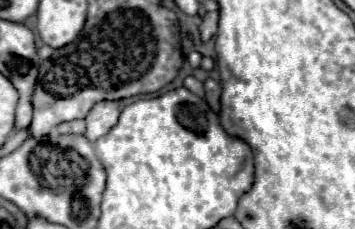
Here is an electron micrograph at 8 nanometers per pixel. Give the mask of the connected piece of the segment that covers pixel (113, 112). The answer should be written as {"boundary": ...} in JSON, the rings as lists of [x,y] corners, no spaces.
{"boundary":[[[98,101],[88,117],[86,117],[86,137],[96,143],[102,135],[106,135],[120,117],[120,103],[118,101]]]}

